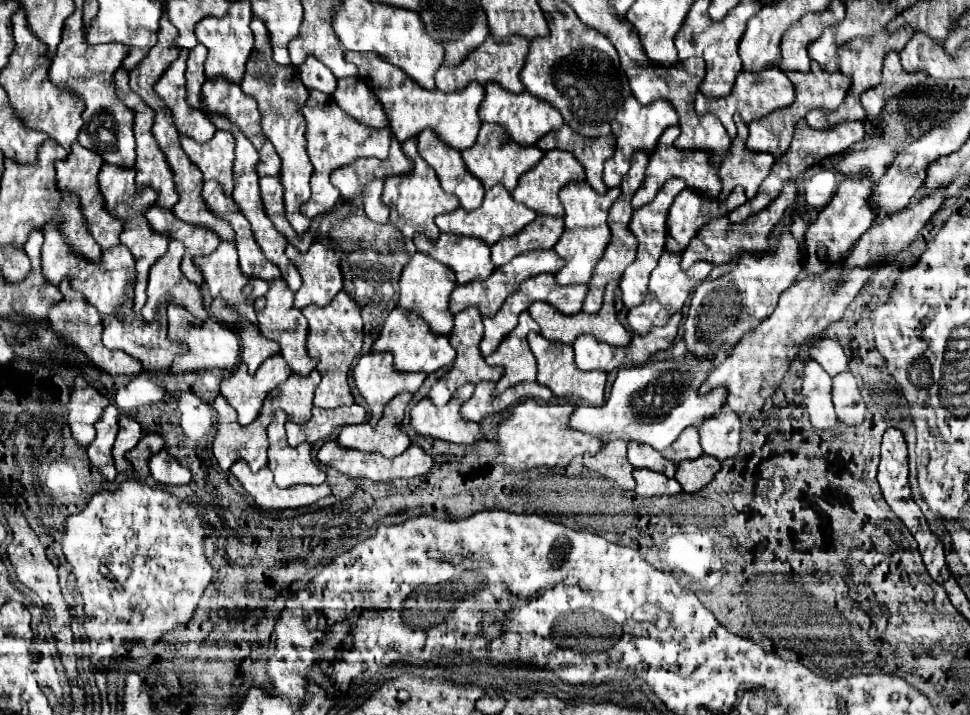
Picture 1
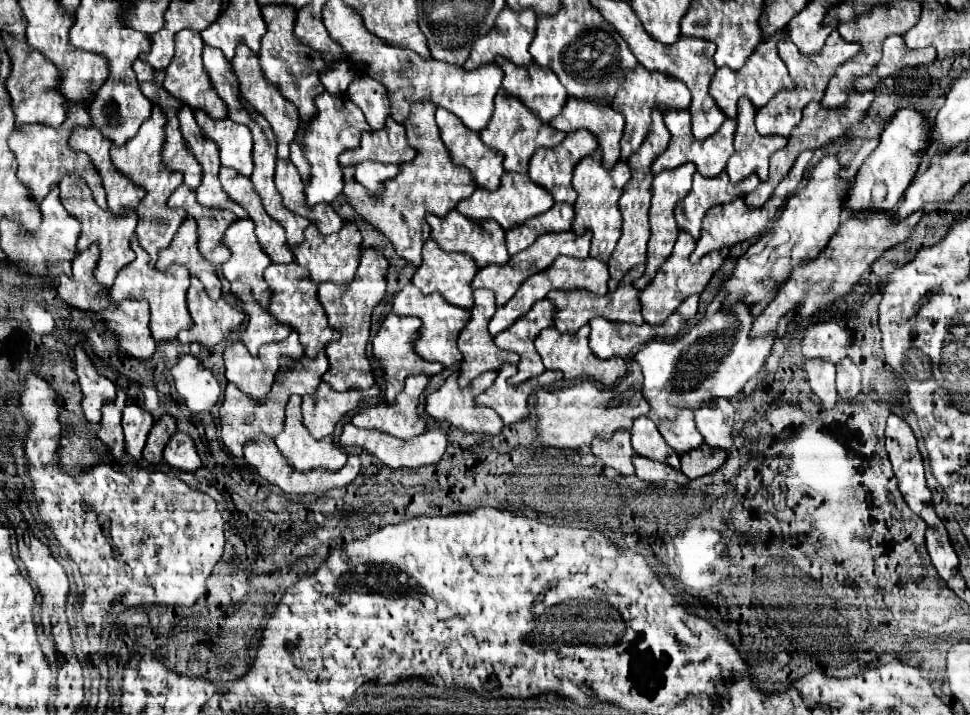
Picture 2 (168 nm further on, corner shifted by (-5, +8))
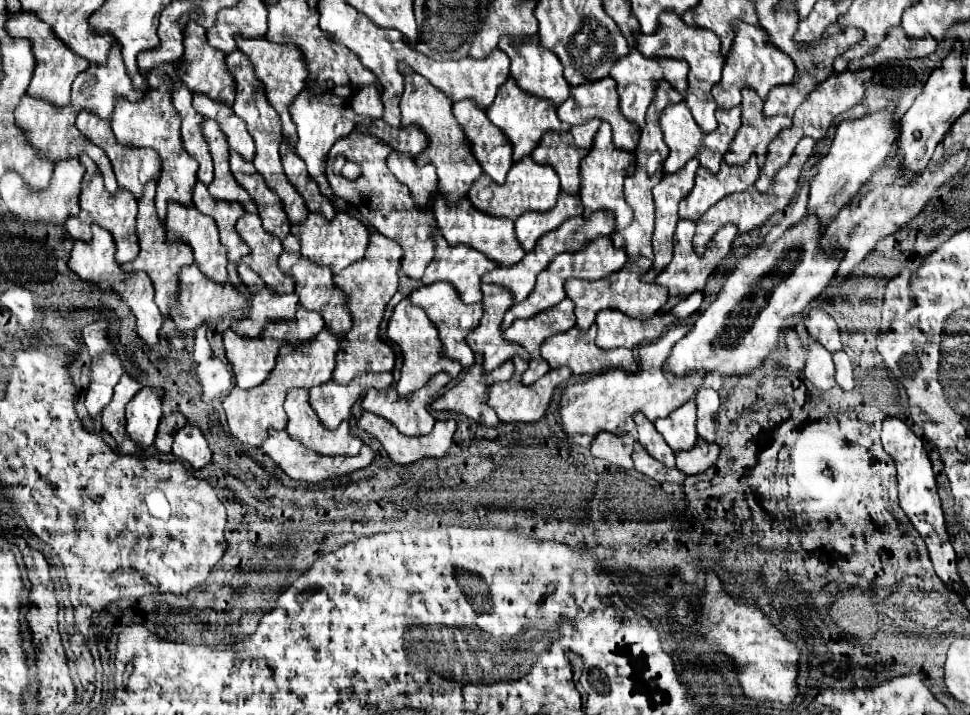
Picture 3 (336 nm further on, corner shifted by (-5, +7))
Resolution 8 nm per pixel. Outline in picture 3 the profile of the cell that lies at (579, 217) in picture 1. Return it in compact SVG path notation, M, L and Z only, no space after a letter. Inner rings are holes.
M601 123L593 147L589 151L589 155L581 161L581 191L579 197L585 205L585 211L597 211L597 209L609 209L615 213L615 221L617 221L617 229L623 229L629 225L629 221L633 221L633 209L625 203L623 197L623 181L625 175L629 171L631 165L635 165L635 157L633 153L625 153L623 149L617 149L613 145L613 133L609 129L609 123Z

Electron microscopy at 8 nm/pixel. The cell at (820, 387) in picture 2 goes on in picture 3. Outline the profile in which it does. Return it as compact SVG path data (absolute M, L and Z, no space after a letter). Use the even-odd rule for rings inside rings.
M799 323L795 327L795 331L799 333L803 347L807 349L807 361L805 361L805 367L803 367L803 375L821 391L835 387L835 369L833 369L831 353L821 343L813 341L807 335L807 329L805 329L803 323Z

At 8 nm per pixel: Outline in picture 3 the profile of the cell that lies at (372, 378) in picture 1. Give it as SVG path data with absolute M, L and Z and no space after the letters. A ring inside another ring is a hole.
M403 299L393 309L393 315L387 325L387 335L403 351L403 369L401 369L401 377L397 383L399 397L405 397L405 395L421 389L435 373L445 371L455 379L463 371L463 367L457 361L445 357L443 345L441 345L441 339L439 339L439 333L437 333L437 327L433 325L433 321L429 321L427 313L421 307L413 305L409 299Z

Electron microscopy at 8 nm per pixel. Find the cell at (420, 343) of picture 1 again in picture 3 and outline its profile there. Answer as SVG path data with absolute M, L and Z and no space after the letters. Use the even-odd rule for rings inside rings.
M439 281L439 283L433 283L433 285L427 285L427 287L419 287L417 291L413 291L411 295L411 301L419 307L423 307L429 315L429 319L437 325L439 329L439 337L445 345L445 355L449 359L455 359L459 361L465 369L471 367L475 363L475 355L471 351L471 347L467 345L465 337L471 333L473 327L479 325L479 319L483 315L483 305L481 303L475 303L475 305L467 305L461 301L459 293L453 289L453 285L447 285L445 281Z

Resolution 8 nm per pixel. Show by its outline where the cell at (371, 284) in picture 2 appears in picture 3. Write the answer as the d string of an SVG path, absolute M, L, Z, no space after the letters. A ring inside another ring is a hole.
M371 231L365 259L349 265L349 269L343 269L341 273L335 275L337 287L341 287L349 297L347 307L351 309L353 317L353 327L349 329L349 333L345 333L341 341L341 349L337 355L337 369L333 373L333 379L337 379L337 383L341 385L349 383L359 373L391 371L395 365L395 349L381 339L379 323L383 321L387 303L397 291L399 263L401 263L401 247L395 241L383 237L381 233Z

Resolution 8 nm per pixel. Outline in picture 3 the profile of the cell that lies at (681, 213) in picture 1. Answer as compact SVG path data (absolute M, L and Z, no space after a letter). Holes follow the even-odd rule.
M753 157L753 161L747 161L745 165L727 165L723 161L719 173L709 173L709 169L699 167L693 191L679 205L679 217L697 221L711 205L715 205L723 197L749 189L757 181L757 177L757 157Z

